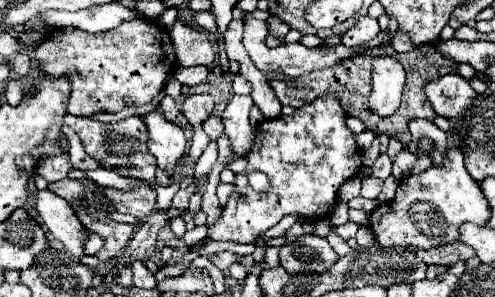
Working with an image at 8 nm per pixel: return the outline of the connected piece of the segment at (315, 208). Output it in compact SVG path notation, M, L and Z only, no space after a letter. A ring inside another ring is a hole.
M335 93L319 95L313 103L303 105L293 115L277 117L263 121L255 133L253 147L247 155L247 171L261 171L269 177L269 189L267 191L255 191L247 183L247 171L235 175L235 191L229 195L219 219L213 227L209 227L209 239L213 241L233 241L233 243L255 243L257 235L265 233L273 225L277 225L285 215L289 213L301 213L305 219L325 219L337 201L339 187L357 175L361 169L361 151L355 141L355 133L345 125L347 113L339 103L339 97ZM239 195L245 195L247 201L239 201Z

